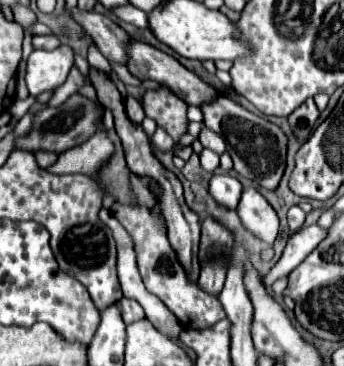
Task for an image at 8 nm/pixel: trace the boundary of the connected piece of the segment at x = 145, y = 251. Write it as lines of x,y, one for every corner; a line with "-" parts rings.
114,204
110,210
116,216
116,220
120,220
120,224
126,228
126,232
132,236
136,262
146,290
156,294
168,306
168,310
176,314
176,318
184,328
210,328
218,320
226,318
222,304
214,296
204,294
196,284
188,282
184,268
176,260
176,252
172,250
166,238
164,220
160,214
148,208
138,208
134,204

